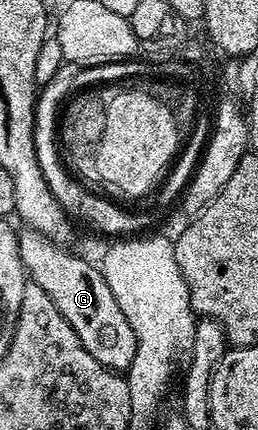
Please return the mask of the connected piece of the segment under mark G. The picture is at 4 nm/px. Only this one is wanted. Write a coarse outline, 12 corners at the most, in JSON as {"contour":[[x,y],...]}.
{"contour":[[32,228],[26,275],[85,350],[125,372],[136,353],[102,271]]}

